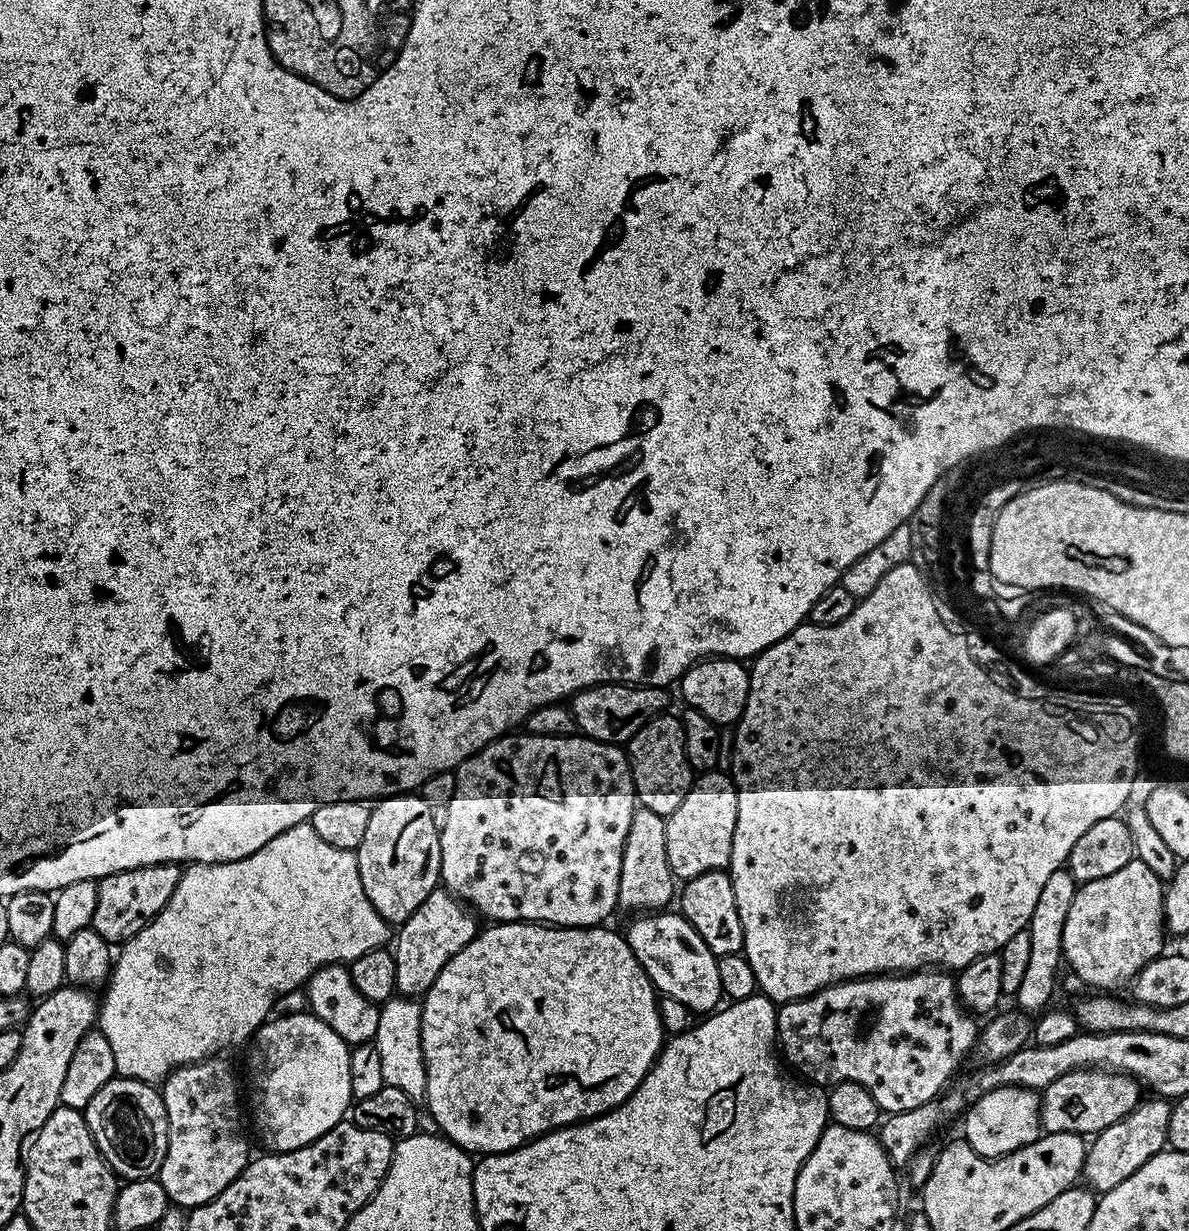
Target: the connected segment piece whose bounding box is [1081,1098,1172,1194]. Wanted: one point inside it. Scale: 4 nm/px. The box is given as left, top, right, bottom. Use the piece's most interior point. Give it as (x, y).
(1118, 1151)

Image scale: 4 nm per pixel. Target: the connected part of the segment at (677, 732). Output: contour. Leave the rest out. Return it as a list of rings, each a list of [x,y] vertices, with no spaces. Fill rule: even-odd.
[[[674,715],[656,716],[626,745],[628,763],[632,769],[632,784],[636,787],[636,799],[639,807],[654,810],[654,814],[667,818],[678,810],[682,798],[686,798],[692,786],[694,773],[688,765],[684,749],[684,728]]]

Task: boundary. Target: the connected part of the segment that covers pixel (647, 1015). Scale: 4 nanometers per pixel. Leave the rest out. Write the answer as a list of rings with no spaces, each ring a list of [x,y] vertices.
[[[499,922],[481,931],[470,943],[434,978],[430,990],[422,997],[420,1010],[420,1045],[424,1055],[426,1070],[426,1090],[424,1100],[428,1104],[427,1115],[436,1124],[437,1129],[452,1143],[463,1148],[469,1154],[491,1154],[493,1152],[512,1152],[523,1144],[553,1132],[556,1128],[565,1128],[579,1124],[581,1120],[590,1120],[604,1112],[614,1110],[646,1078],[652,1069],[660,1049],[666,1043],[664,1024],[660,1021],[660,1008],[656,1005],[658,993],[646,970],[638,962],[623,935],[611,932],[608,926],[595,928],[558,928],[546,924],[502,924]]]

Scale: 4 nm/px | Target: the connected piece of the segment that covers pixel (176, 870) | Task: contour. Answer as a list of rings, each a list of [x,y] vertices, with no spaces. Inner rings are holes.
[[[155,864],[102,877],[98,881],[98,907],[94,910],[91,928],[102,934],[108,944],[122,946],[146,927],[166,902],[170,902],[170,894],[174,894],[178,886],[181,871],[178,864]]]

